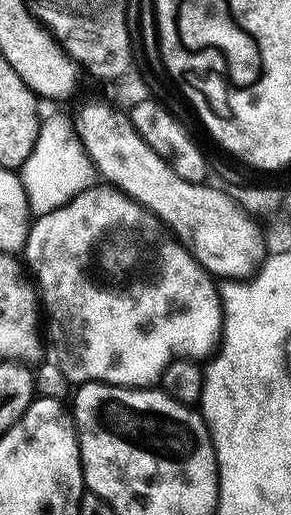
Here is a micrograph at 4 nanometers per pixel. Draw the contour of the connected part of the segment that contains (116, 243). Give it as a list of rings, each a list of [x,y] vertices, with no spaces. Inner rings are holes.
[[[108,183],[94,184],[93,188],[71,199],[68,205],[36,218],[29,226],[29,238],[25,244],[23,256],[29,260],[29,265],[37,276],[35,285],[39,290],[39,301],[43,306],[44,316],[46,318],[49,316],[47,341],[48,344],[49,341],[53,344],[52,360],[56,361],[63,375],[67,375],[70,383],[103,381],[107,385],[153,387],[160,382],[163,371],[172,361],[176,361],[178,357],[208,358],[221,340],[221,297],[214,278],[193,258],[192,252],[180,240],[167,235],[165,226],[152,213]]]

